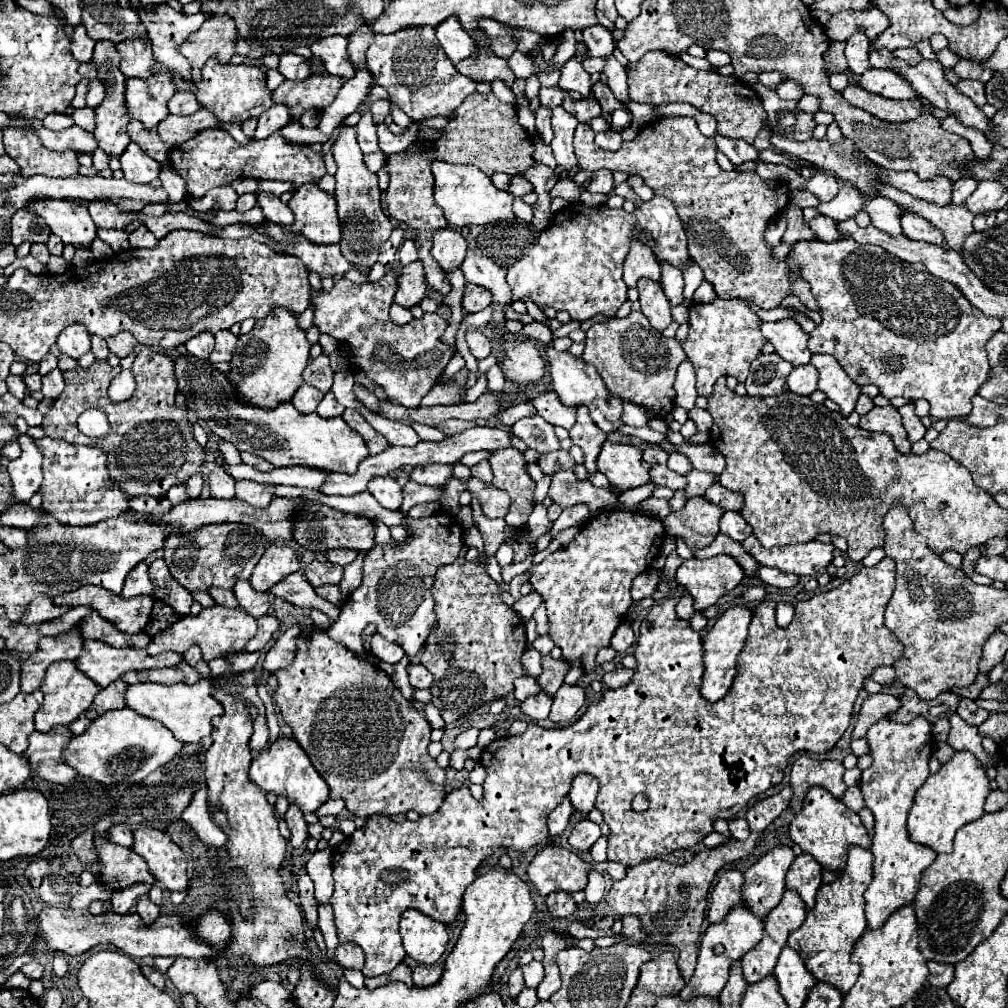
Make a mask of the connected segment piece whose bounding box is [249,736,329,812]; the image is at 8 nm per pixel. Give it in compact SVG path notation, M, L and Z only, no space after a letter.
M279 736L273 744L269 744L269 746L251 762L249 778L251 778L261 790L273 792L273 794L277 794L277 796L285 796L285 798L289 798L291 804L299 804L303 812L315 812L321 804L325 804L325 802L329 800L327 782L323 782L323 778L321 778L319 772L313 768L313 764L309 762L307 754L303 752L303 748L301 748L293 738Z

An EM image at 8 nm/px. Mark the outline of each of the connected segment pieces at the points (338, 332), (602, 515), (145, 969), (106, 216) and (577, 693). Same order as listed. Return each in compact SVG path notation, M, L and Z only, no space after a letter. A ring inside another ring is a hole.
M389 270L381 280L377 282L365 282L365 284L353 284L351 280L337 280L331 292L325 290L311 290L311 306L315 308L315 318L313 318L313 326L319 328L321 334L329 334L333 336L339 346L349 346L351 348L351 356L349 356L349 364L353 368L357 368L359 372L363 372L371 382L375 382L377 386L381 386L387 392L387 398L391 402L403 404L403 406L419 406L423 396L429 392L429 388L433 386L435 378L439 378L447 366L447 362L453 356L453 348L447 346L441 336L447 328L447 320L439 314L425 314L425 318L421 320L413 320L405 326L395 326L389 318L389 308L393 304L393 296L397 292L397 272Z
M629 510L599 512L565 546L549 554L531 574L531 586L543 596L551 622L549 636L563 650L569 664L581 660L585 672L595 670L595 654L609 646L617 626L631 606L631 582L643 574L657 556L665 528L657 518Z
M145 964L145 966L141 966L141 972L143 972L143 976L145 976L153 986L157 986L157 988L161 988L161 990L165 988L165 976L163 976L157 968Z
M89 202L89 214L99 228L125 228L131 220L139 218L139 214L133 212L119 212L117 206L111 206L109 202Z
M563 684L557 690L555 698L553 698L553 706L551 706L549 718L553 722L567 722L579 712L583 702L585 702L583 686L567 686L567 684Z

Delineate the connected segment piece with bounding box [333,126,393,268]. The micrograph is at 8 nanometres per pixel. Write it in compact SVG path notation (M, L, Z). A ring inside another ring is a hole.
M341 126L339 138L333 142L333 156L337 162L337 190L335 190L335 200L337 200L337 212L341 220L341 230L343 238L339 242L341 254L353 264L353 266L363 266L371 268L377 262L379 256L379 246L389 238L393 226L389 218L381 210L381 192L377 186L377 176L371 174L363 162L363 152L359 150L359 144L355 140L355 126Z

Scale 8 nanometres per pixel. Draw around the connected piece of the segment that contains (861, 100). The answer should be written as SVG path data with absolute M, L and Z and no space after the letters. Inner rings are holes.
M847 84L841 94L853 106L859 106L885 122L905 122L905 120L917 118L923 112L921 100L891 100L891 98L883 98L879 94L867 92L857 84Z

